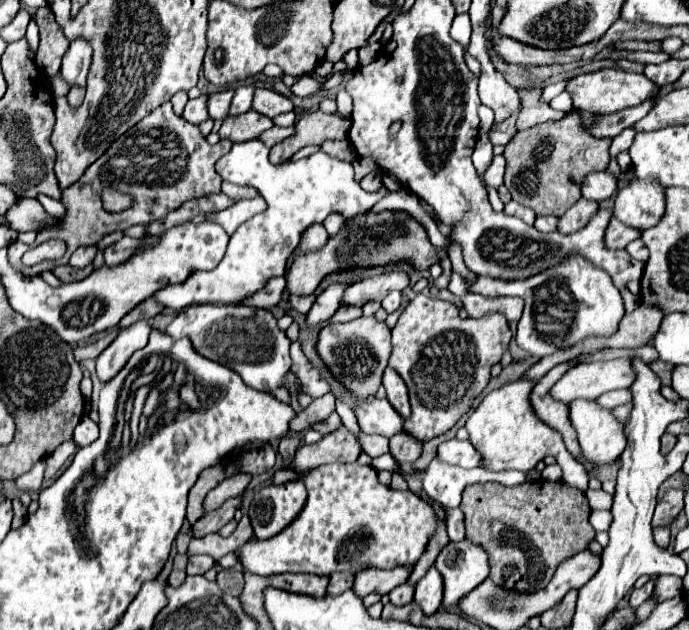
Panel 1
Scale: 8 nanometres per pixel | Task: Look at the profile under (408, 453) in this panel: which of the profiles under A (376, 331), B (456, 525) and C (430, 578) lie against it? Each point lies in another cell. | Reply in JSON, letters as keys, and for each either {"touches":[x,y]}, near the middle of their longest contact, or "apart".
{"A":"apart","B":"apart","C":"apart"}

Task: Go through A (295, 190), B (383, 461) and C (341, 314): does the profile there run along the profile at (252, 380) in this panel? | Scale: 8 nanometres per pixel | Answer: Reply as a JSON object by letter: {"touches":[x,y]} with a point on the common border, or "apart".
{"A":{"touches":[209,303]},"B":"apart","C":"apart"}

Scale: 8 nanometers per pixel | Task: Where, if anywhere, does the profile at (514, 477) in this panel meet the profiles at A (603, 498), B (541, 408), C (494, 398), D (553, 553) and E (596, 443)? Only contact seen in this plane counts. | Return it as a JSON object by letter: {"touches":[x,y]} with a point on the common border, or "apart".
{"A":"apart","B":"apart","C":{"touches":[503,469]},"D":{"touches":[488,482]},"E":"apart"}

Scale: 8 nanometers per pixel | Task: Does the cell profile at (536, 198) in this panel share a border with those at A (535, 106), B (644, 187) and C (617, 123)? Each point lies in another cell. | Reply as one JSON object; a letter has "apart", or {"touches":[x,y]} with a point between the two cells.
{"A":{"touches":[542,122]},"B":"apart","C":{"touches":[588,131]}}

